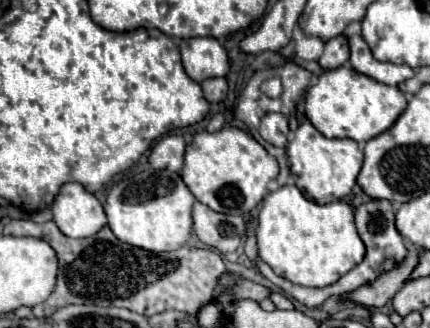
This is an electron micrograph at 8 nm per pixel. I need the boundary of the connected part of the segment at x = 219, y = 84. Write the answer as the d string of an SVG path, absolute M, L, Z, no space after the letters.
M208 78L208 80L200 82L200 86L202 86L202 90L204 90L206 100L212 102L212 104L224 100L226 90L228 90L228 86L226 86L226 78Z

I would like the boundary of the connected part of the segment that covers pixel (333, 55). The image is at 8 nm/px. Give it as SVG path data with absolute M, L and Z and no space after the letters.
M340 34L340 36L332 38L330 42L326 42L324 54L320 56L320 64L322 64L322 68L326 68L326 70L332 70L332 68L338 68L338 66L342 66L342 64L344 64L348 58L350 58L348 36Z

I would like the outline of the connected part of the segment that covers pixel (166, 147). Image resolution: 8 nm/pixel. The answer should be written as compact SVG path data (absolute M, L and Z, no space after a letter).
M170 134L170 136L164 136L156 142L156 146L150 152L148 162L156 170L180 172L182 164L184 164L184 150L186 150L184 138Z

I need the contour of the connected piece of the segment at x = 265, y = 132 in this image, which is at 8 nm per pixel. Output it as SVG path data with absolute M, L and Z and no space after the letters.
M266 114L260 124L260 134L266 142L284 148L286 146L286 134L288 134L288 118L284 114Z

